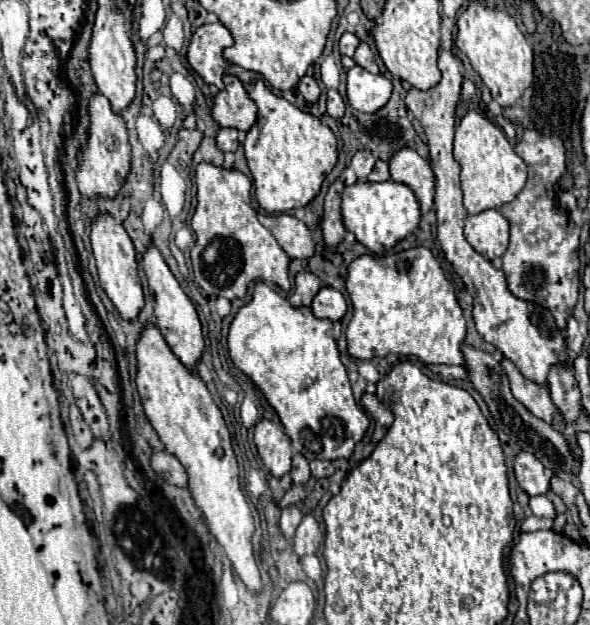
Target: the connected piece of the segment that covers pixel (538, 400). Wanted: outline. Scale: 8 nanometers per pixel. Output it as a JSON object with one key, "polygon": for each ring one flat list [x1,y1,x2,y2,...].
{"polygon":[[503,360,503,370,511,382,511,392,513,396,537,418,545,420,547,424,553,421,555,404,551,402,551,392,547,386,539,386,537,382,531,382,529,378,523,378,519,374,519,368,511,360]]}

